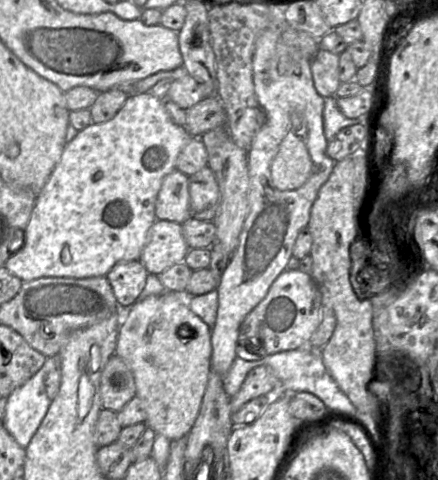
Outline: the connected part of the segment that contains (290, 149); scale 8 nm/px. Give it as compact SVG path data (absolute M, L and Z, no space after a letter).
M289 132L270 166L273 186L279 191L295 190L309 178L312 162L301 137Z

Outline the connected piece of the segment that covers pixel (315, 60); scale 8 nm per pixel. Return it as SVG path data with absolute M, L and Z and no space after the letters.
M318 49L311 60L311 73L317 93L323 98L333 96L340 85L339 55Z

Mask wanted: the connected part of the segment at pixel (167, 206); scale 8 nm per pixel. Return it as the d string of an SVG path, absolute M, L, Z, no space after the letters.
M173 170L163 181L155 203L156 220L179 224L191 218L189 176Z

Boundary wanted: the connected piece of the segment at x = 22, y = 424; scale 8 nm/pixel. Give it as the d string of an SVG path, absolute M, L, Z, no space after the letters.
M59 355L46 358L40 370L7 398L2 423L22 448L29 445L49 409L51 400L46 394L45 377L59 366Z

